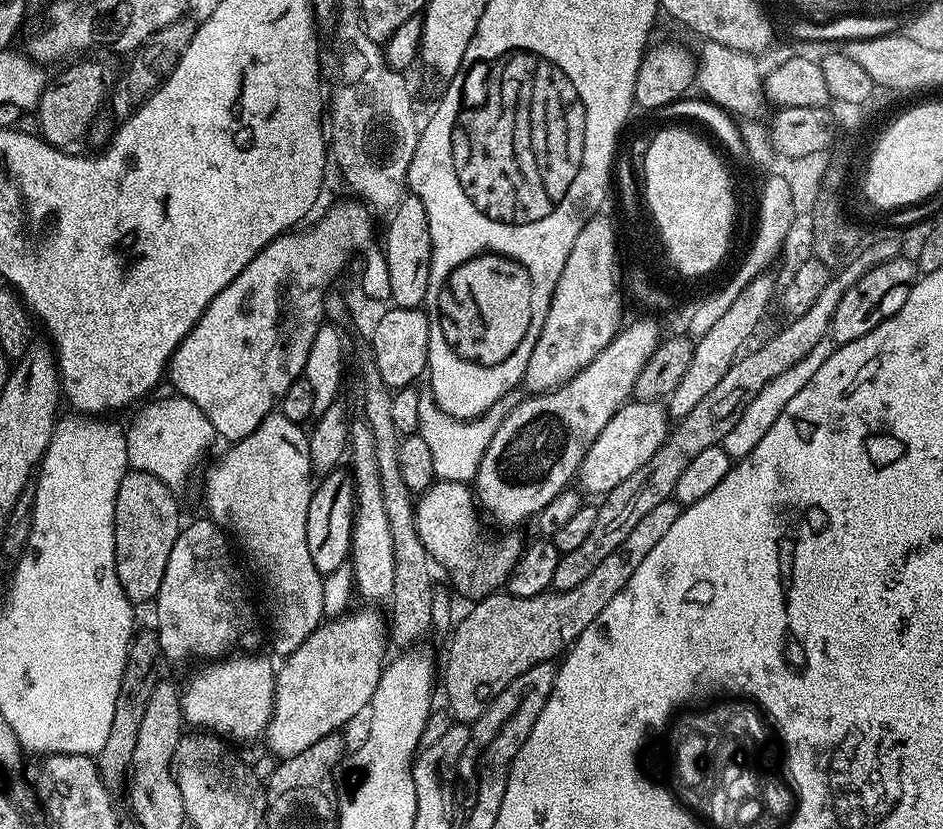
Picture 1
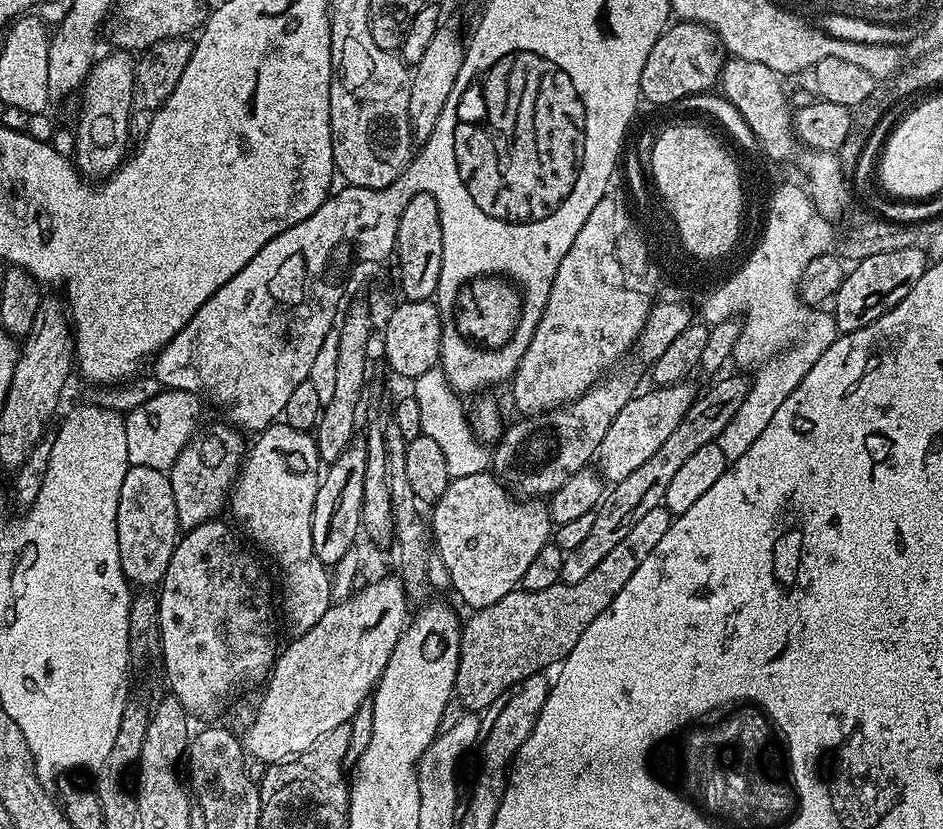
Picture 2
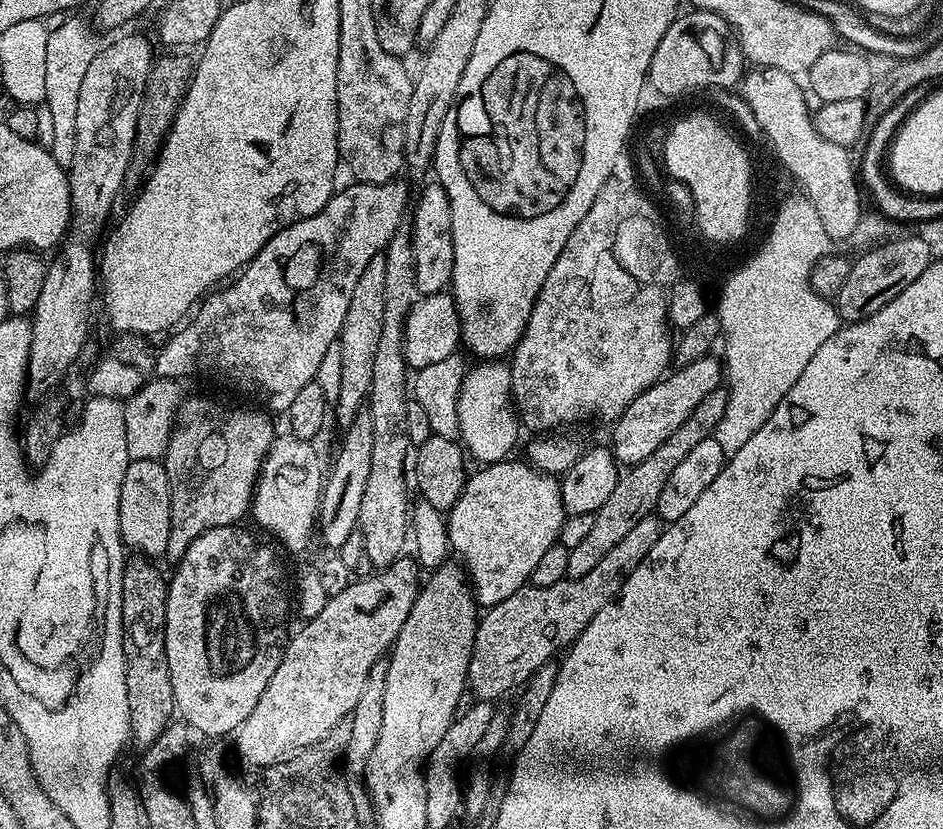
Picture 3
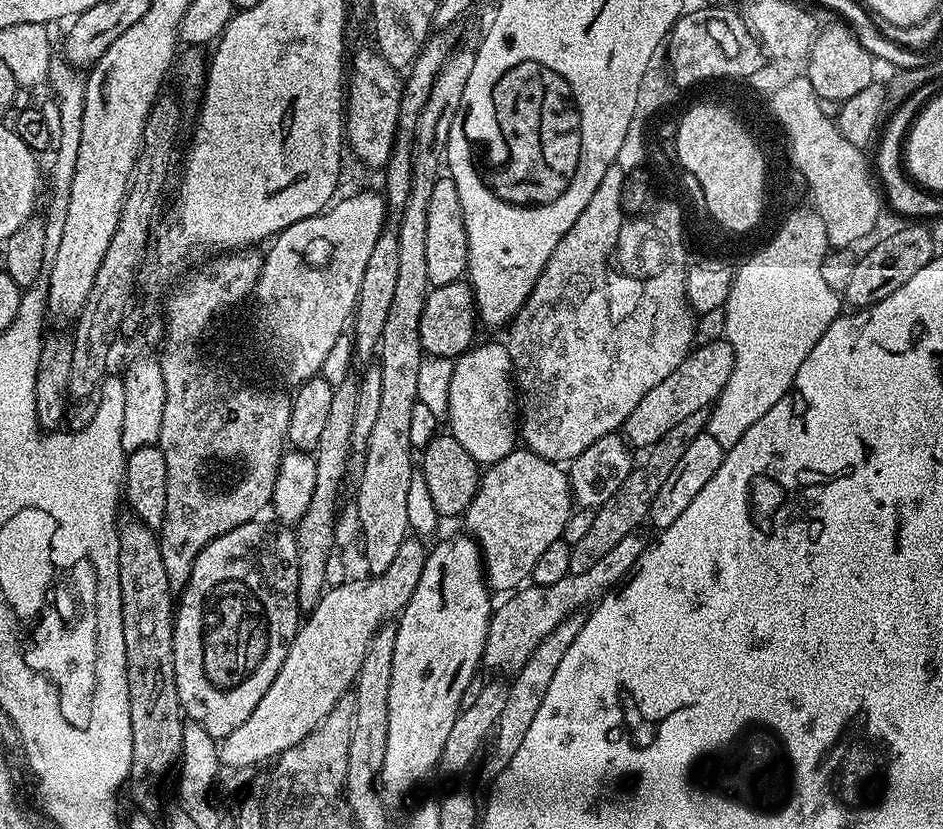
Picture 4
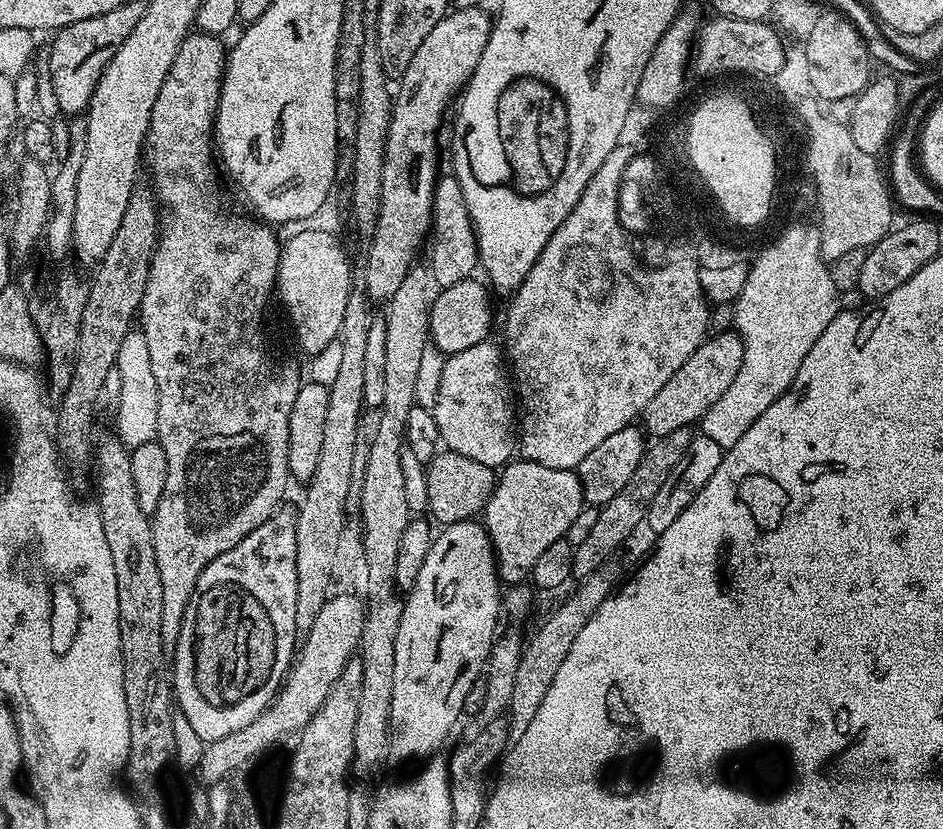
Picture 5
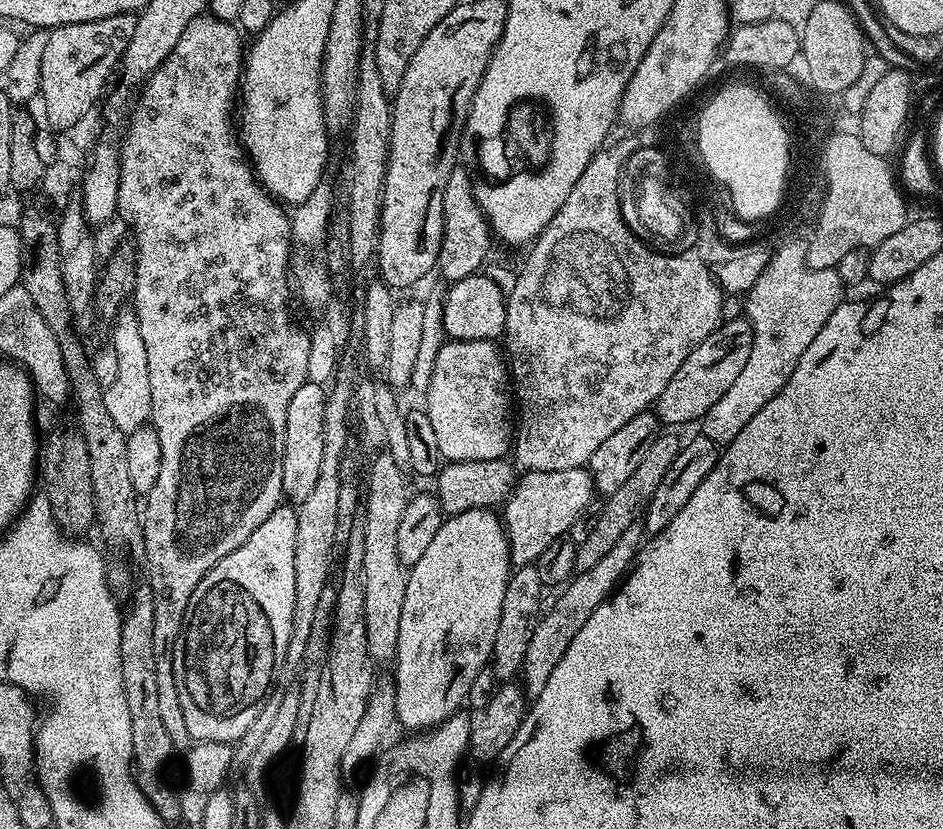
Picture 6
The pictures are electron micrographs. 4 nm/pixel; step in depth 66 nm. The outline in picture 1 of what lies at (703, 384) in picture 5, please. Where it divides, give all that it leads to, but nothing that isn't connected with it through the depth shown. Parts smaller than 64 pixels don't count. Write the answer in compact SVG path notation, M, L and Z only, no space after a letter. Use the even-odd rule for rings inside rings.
M629 400L614 414L614 418L610 418L610 422L606 422L602 434L594 438L594 446L586 450L586 458L582 458L578 473L579 487L597 498L612 492L614 486L626 482L626 478L630 478L634 470L642 470L642 466L646 466L646 462L654 458L657 450L664 445L669 431L670 417L661 401Z

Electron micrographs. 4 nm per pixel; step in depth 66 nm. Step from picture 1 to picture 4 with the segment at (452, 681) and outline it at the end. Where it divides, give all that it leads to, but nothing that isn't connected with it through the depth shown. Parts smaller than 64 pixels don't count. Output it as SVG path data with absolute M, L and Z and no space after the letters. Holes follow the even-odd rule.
M639 531L626 534L626 538L622 538L622 542L618 542L618 546L614 546L614 550L609 550L591 570L586 570L582 574L570 574L566 578L562 578L562 582L554 582L554 586L546 589L539 586L524 586L513 591L505 599L509 600L501 608L499 605L493 611L492 619L488 622L483 667L489 668L492 674L520 672L538 644L556 626L568 616L595 605L601 597L611 593L608 591L612 587L615 589L635 569L640 562L640 557L646 551L646 543L644 544L640 535Z

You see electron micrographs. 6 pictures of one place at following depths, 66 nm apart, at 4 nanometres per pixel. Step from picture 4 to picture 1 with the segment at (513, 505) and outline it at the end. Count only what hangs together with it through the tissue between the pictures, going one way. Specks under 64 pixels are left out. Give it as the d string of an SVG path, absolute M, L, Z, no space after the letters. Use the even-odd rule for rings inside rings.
M437 479L427 491L419 493L415 501L416 526L418 538L422 540L429 556L435 563L441 564L448 571L451 587L457 593L465 592L471 598L483 598L493 595L503 589L508 582L508 576L514 570L522 551L522 540L516 536L500 536L497 540L483 540L480 537L480 516L476 513L478 500L473 489L468 484L453 480Z

